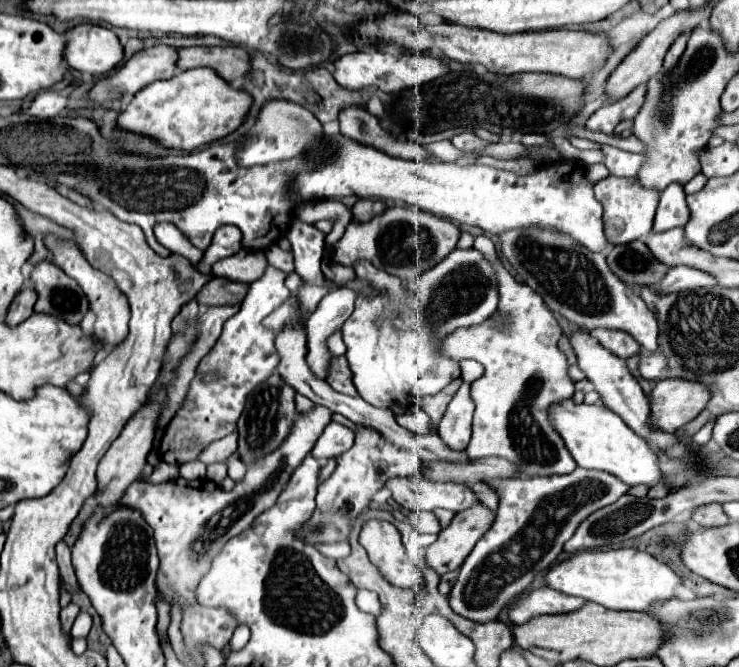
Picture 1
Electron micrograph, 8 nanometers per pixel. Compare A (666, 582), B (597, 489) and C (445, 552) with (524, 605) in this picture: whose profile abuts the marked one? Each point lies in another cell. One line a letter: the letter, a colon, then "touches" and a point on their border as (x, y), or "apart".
A: touches (566, 593)
B: touches (517, 597)
C: apart

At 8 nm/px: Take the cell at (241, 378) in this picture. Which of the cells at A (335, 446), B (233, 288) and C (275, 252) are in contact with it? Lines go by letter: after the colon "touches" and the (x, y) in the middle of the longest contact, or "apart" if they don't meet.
A: apart
B: touches (246, 292)
C: touches (278, 267)

